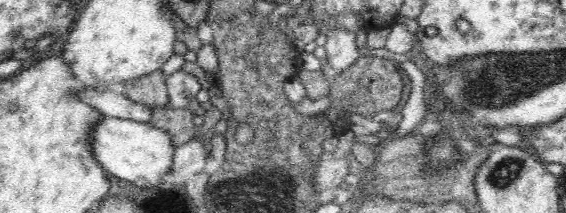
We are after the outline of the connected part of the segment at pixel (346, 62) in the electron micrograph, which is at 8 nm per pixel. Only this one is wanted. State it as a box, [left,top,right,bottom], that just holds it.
[325,23,362,75]

